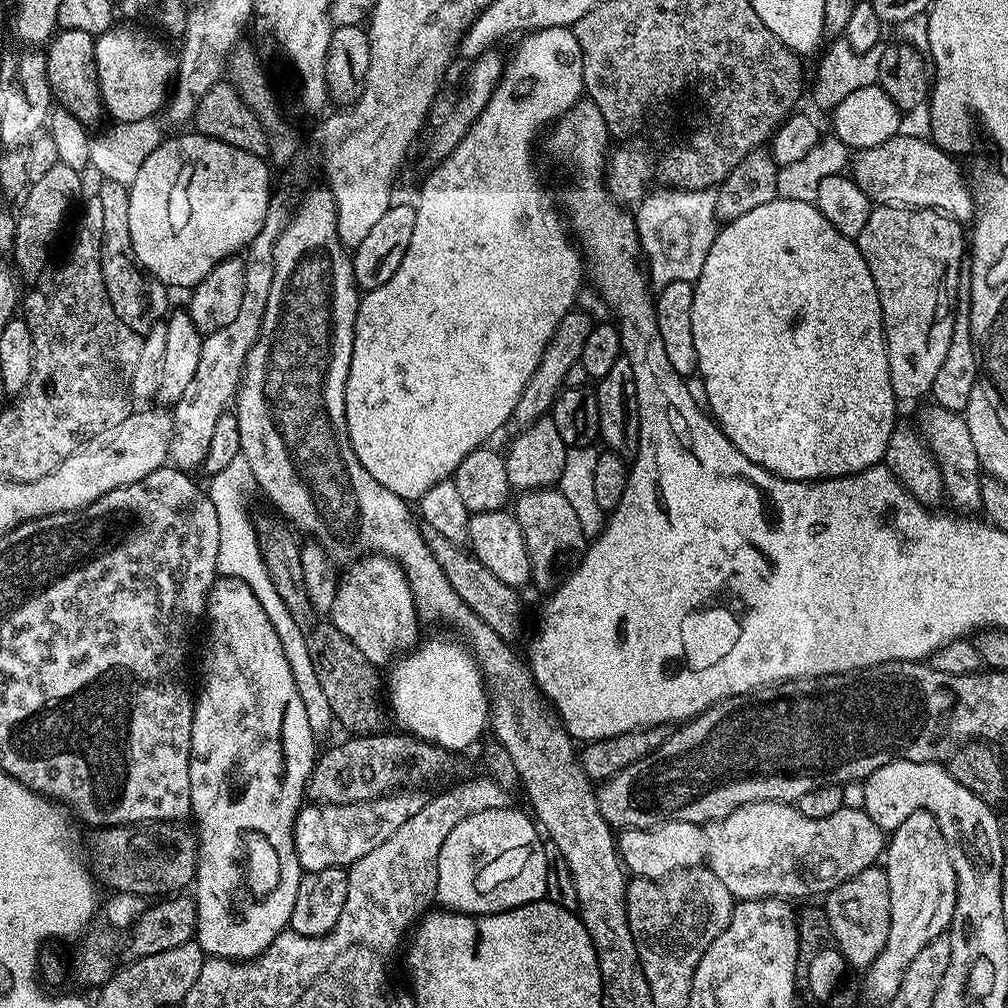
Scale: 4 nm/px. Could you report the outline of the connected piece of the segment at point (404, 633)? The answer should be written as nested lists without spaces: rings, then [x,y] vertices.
[[[375,554],[361,556],[359,560],[351,561],[343,569],[336,585],[330,619],[334,626],[338,626],[338,630],[342,630],[342,634],[346,634],[346,638],[350,638],[350,642],[354,642],[354,646],[358,646],[358,650],[362,650],[365,658],[377,666],[391,665],[397,657],[417,647],[418,644],[418,639],[416,640],[418,617],[412,591],[406,574],[389,556]]]

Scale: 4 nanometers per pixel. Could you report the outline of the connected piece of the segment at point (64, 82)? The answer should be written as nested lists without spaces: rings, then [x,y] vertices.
[[[65,28],[53,35],[46,48],[46,74],[52,95],[59,107],[68,111],[85,126],[92,126],[105,115],[100,99],[100,83],[96,77],[96,41],[86,30]]]

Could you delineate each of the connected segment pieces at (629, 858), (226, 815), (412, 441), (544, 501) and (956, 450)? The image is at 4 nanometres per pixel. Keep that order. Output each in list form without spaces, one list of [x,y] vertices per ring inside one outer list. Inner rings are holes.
[[[666,822],[656,828],[625,828],[618,836],[620,859],[633,877],[663,881],[683,872],[685,868],[698,868],[705,863],[708,847],[701,825],[690,822]]]
[[[225,576],[217,579],[216,583],[212,585],[212,589],[208,591],[208,607],[206,609],[206,625],[208,624],[208,649],[204,652],[204,681],[200,684],[200,692],[198,688],[198,695],[194,700],[194,707],[192,709],[192,741],[190,742],[190,802],[192,803],[192,811],[190,813],[191,819],[196,819],[196,826],[194,826],[195,835],[198,837],[196,845],[196,875],[194,879],[194,899],[196,901],[196,934],[194,937],[195,943],[200,945],[205,957],[219,958],[221,960],[255,960],[256,957],[261,956],[265,950],[270,946],[270,942],[274,942],[274,938],[282,931],[289,927],[292,919],[292,911],[294,910],[294,898],[298,898],[298,886],[300,885],[300,878],[302,869],[298,862],[298,854],[294,846],[294,838],[292,837],[292,827],[296,825],[296,815],[300,813],[302,805],[306,800],[306,789],[308,787],[308,779],[312,773],[312,767],[316,765],[316,758],[318,755],[318,738],[310,730],[310,718],[306,718],[306,706],[302,706],[302,698],[298,698],[298,688],[294,686],[294,678],[290,674],[290,664],[286,662],[286,656],[282,654],[282,646],[278,642],[278,636],[274,634],[274,628],[270,626],[270,620],[266,618],[266,612],[262,610],[262,606],[258,602],[256,596],[252,593],[250,588],[242,581],[234,579],[232,576]]]
[[[571,27],[537,28],[527,33],[524,40],[516,48],[516,53],[507,57],[500,84],[494,90],[486,110],[475,120],[470,130],[462,138],[462,142],[445,160],[439,161],[436,168],[428,176],[428,181],[420,188],[420,201],[415,201],[416,217],[414,218],[414,235],[410,237],[410,246],[406,246],[406,258],[402,258],[402,266],[394,270],[394,278],[382,286],[365,291],[360,301],[360,309],[356,312],[356,329],[354,330],[354,346],[350,358],[350,374],[346,378],[346,430],[350,438],[350,446],[354,454],[358,454],[358,462],[366,466],[370,478],[382,482],[386,490],[398,494],[409,502],[419,501],[430,486],[449,479],[456,467],[478,447],[487,445],[488,440],[503,424],[507,425],[514,414],[514,406],[518,406],[518,398],[522,398],[522,390],[526,390],[526,382],[538,370],[538,362],[542,362],[542,354],[554,338],[554,330],[558,330],[558,322],[573,311],[576,295],[580,292],[580,283],[586,280],[586,261],[581,249],[574,243],[566,220],[556,213],[558,200],[548,193],[540,172],[536,169],[536,160],[532,157],[532,147],[536,144],[536,135],[543,133],[553,122],[560,119],[580,103],[585,95],[582,78],[582,46],[578,46],[578,38]]]
[[[555,487],[522,492],[515,500],[514,515],[518,526],[522,526],[522,538],[526,538],[526,550],[530,554],[531,583],[537,584],[544,594],[551,594],[584,556],[586,537],[581,523],[573,507]]]
[[[929,404],[920,414],[918,430],[924,436],[928,448],[935,454],[936,461],[943,472],[947,499],[958,506],[969,506],[970,509],[977,511],[981,504],[982,469],[963,415],[946,410],[945,407]]]

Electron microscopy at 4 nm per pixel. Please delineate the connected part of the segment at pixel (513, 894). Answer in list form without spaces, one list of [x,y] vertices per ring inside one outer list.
[[[513,806],[498,810],[482,810],[480,814],[470,814],[470,818],[458,822],[458,826],[450,830],[446,842],[442,842],[442,854],[438,854],[436,900],[444,903],[441,905],[445,909],[465,912],[468,916],[488,916],[491,912],[505,912],[535,900],[545,899],[548,891],[545,841],[533,817],[527,811],[519,812],[518,808]]]

